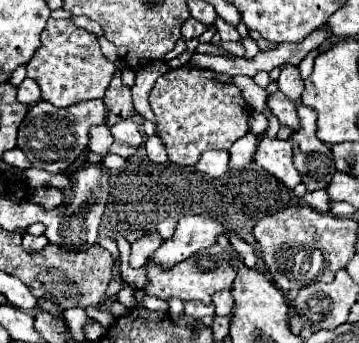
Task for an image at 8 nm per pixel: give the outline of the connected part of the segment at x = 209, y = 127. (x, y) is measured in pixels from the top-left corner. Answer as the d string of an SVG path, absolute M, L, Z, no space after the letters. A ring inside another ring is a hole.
M185 65L161 75L149 93L149 105L155 115L155 133L165 143L169 161L177 165L193 167L203 151L229 149L249 131L249 109L233 77L211 69Z

